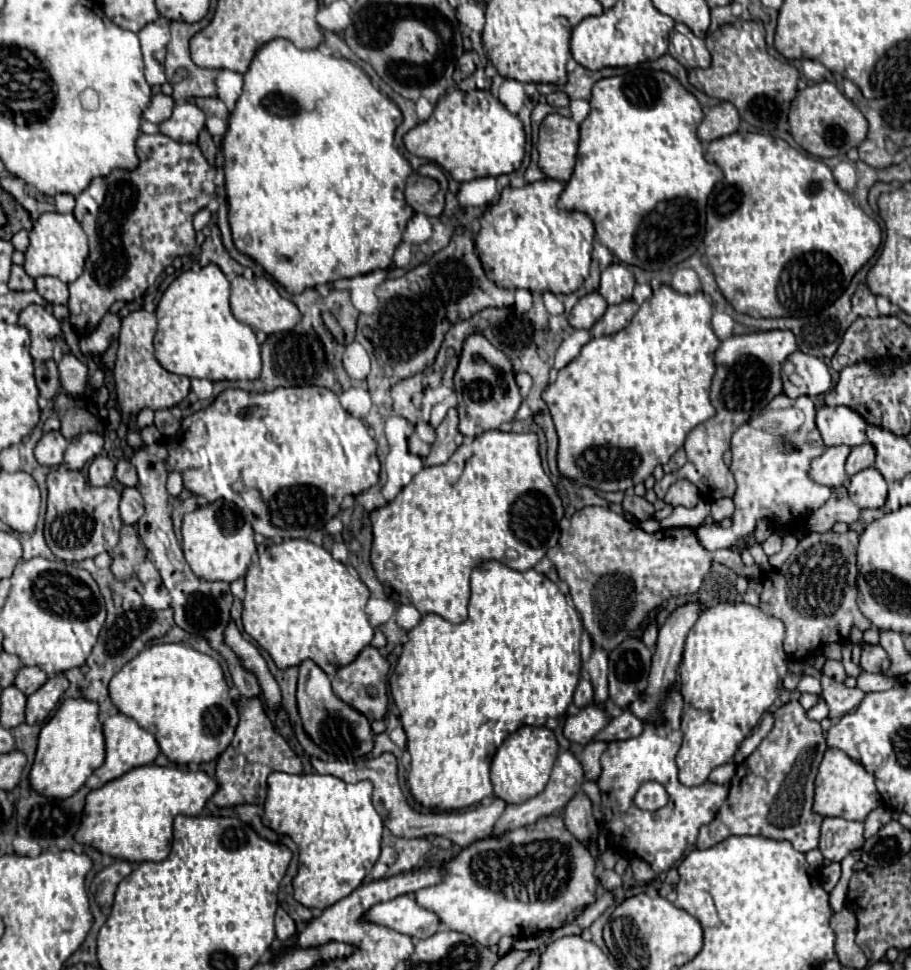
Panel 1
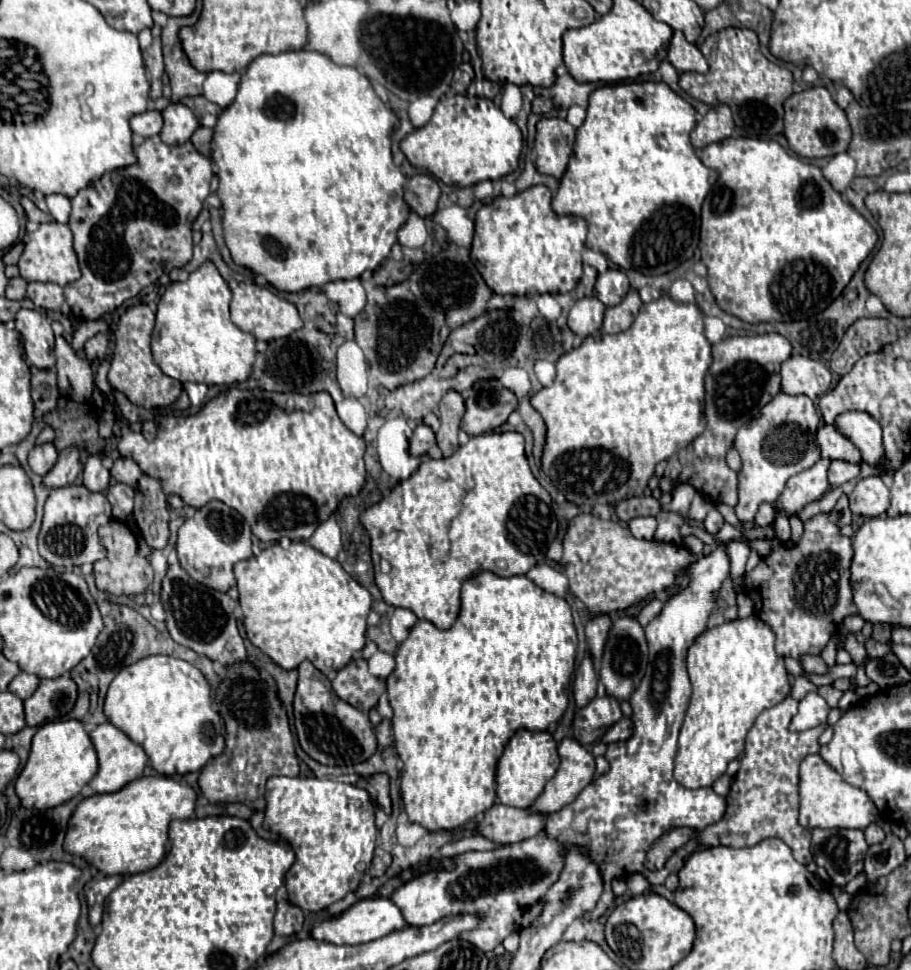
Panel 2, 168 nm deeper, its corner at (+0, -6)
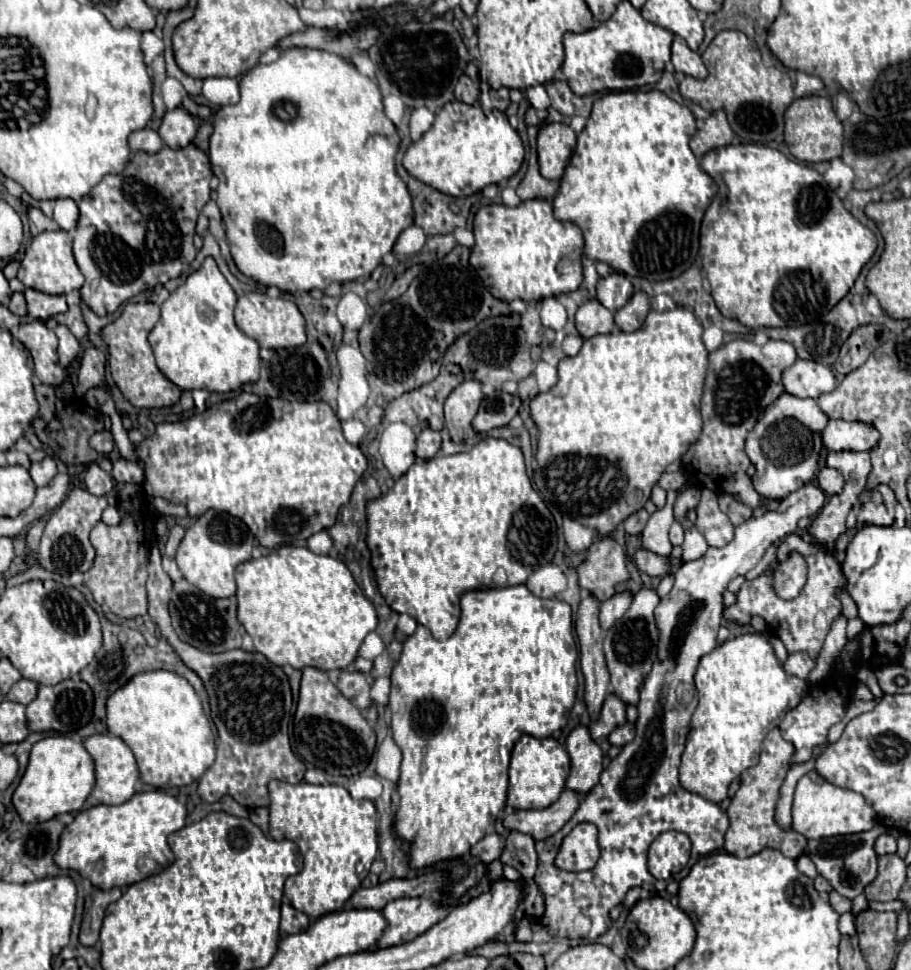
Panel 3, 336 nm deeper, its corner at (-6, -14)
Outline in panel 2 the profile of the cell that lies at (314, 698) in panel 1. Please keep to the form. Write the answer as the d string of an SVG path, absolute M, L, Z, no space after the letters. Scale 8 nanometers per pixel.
M303 661L297 669L299 683L293 701L293 715L301 749L321 765L339 765L343 769L349 769L369 759L377 751L377 739L369 717L363 711L341 701L333 693L329 679L321 671L317 671L309 661Z

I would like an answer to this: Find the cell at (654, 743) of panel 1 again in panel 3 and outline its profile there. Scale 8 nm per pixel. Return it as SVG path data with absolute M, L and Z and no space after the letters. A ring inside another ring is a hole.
M807 483L783 497L779 509L751 517L749 521L737 525L735 539L729 545L721 549L709 547L703 557L683 563L677 569L673 589L655 609L659 627L659 653L641 689L641 701L637 705L639 717L635 723L637 737L621 749L609 767L603 769L599 783L585 795L579 809L565 823L565 827L555 835L537 841L539 867L533 879L545 899L545 911L539 923L551 937L577 939L577 917L583 915L591 921L585 937L595 941L611 927L607 913L621 903L631 887L643 887L645 891L653 893L655 877L647 869L647 851L661 833L671 829L681 831L691 839L691 859L685 871L689 871L697 859L723 847L723 835L729 827L727 813L723 813L717 803L685 791L677 777L689 723L697 707L693 675L699 659L717 647L717 629L723 619L721 593L727 589L727 583L753 569L761 561L767 547L787 537L789 533L795 533L795 523L801 517L815 517L823 503L825 493L819 487ZM583 821L593 823L599 831L599 861L589 871L559 871L553 865L555 853L563 837Z

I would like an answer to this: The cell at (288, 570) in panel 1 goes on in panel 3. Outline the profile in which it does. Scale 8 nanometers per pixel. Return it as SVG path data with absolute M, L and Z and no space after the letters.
M283 545L265 557L249 559L235 569L239 623L253 637L255 649L275 665L291 665L293 669L317 667L321 671L345 669L357 657L365 635L377 627L377 613L371 601L355 583L343 561L329 555L315 555L307 547Z

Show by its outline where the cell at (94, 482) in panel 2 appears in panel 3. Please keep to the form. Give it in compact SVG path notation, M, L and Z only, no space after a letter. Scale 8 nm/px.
M97 463L89 465L87 473L85 473L85 487L91 495L109 495L115 489L115 481L109 473L105 473Z

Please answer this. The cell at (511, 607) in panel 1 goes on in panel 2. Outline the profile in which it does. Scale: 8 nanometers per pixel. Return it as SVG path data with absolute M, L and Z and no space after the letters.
M481 571L463 583L461 613L451 629L447 629L447 631L437 629L433 623L429 623L425 619L415 623L409 637L399 645L397 655L395 655L397 669L387 679L389 703L393 709L391 723L393 723L393 731L395 731L395 749L403 761L401 795L403 795L403 805L405 805L405 813L409 815L409 821L419 823L429 831L463 829L469 819L474 819L495 803L495 767L504 751L505 743L515 735L517 729L545 731L549 727L549 723L559 721L563 717L567 703L569 703L567 691L571 685L571 675L575 671L575 653L577 653L577 633L575 633L575 625L573 625L573 617L571 617L571 609L569 609L567 601L553 593L543 591L525 575L497 577L491 571Z

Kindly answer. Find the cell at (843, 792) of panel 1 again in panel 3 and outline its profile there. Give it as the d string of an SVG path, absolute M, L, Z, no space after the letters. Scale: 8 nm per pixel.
M811 771L799 779L793 797L793 829L803 837L821 839L833 835L861 833L869 831L873 825L875 825L875 811L865 803L865 799L859 793L831 785L821 775L817 775L817 771Z

